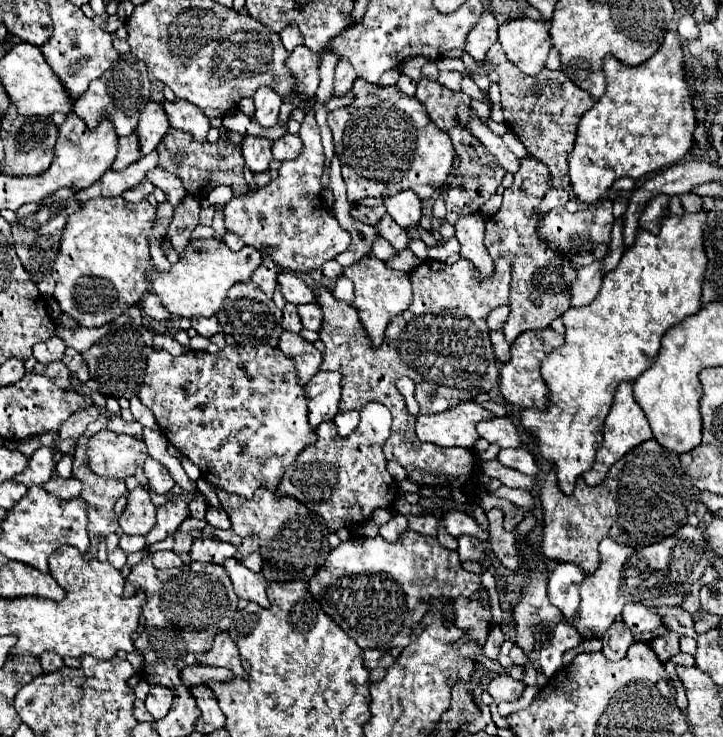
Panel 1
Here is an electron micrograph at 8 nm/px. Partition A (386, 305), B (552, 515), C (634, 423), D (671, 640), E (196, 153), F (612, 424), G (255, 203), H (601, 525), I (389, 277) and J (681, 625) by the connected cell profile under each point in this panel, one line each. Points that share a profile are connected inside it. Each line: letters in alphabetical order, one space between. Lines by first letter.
A I
B H
C F
D
E
G
J

